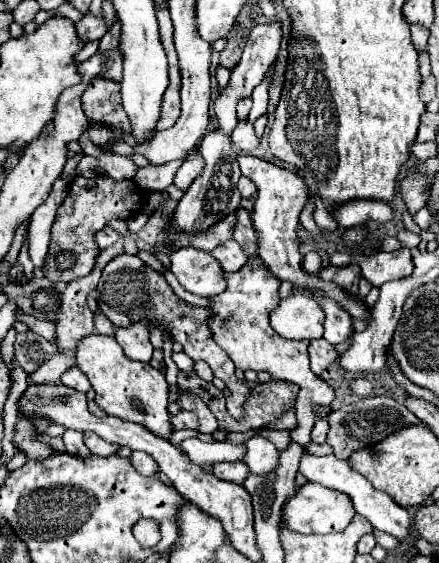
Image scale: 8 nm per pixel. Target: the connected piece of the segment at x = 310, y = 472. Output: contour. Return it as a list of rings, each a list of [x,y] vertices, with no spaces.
[[[303,454],[301,456],[301,464],[299,464],[299,474],[303,474],[309,482],[319,482],[327,488],[335,488],[347,496],[351,496],[353,508],[357,514],[361,514],[363,518],[367,518],[375,528],[395,536],[399,542],[407,540],[411,534],[411,516],[407,514],[405,508],[401,508],[399,504],[395,504],[395,500],[381,490],[375,490],[359,472],[355,472],[353,468],[349,468],[349,462],[335,458],[333,454],[329,456],[311,456],[311,454]]]

